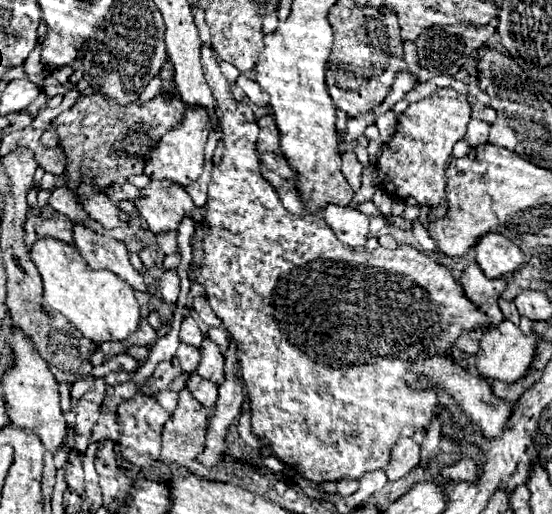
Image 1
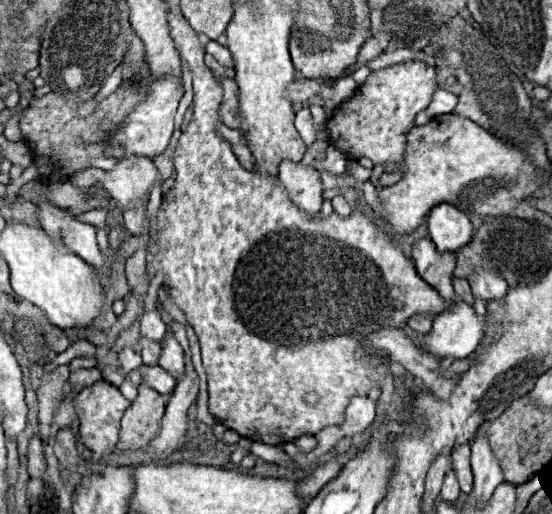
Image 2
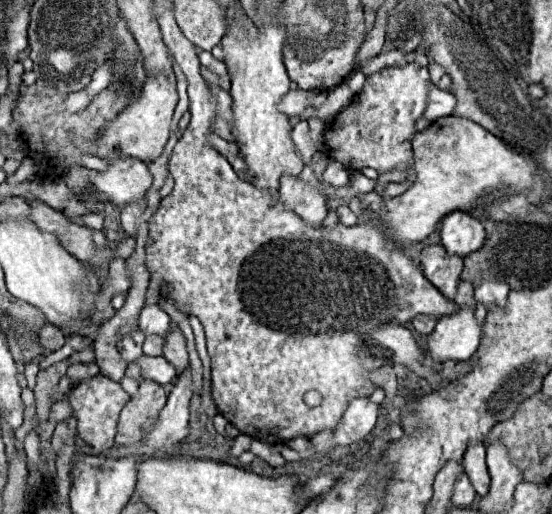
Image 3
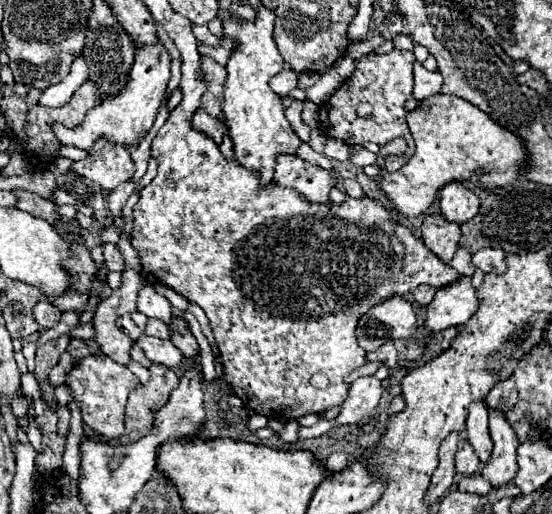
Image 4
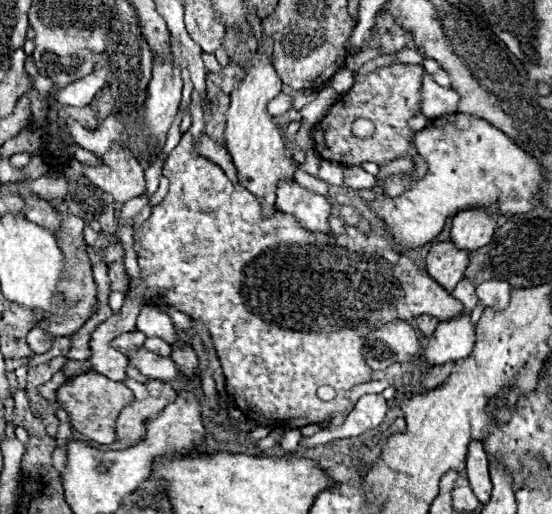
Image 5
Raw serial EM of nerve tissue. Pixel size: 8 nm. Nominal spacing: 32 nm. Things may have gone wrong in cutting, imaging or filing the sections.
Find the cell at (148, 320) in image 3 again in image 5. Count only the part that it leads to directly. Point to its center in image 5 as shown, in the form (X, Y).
(155, 322)

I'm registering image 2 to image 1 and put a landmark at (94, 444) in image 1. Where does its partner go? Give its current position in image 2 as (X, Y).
(57, 433)

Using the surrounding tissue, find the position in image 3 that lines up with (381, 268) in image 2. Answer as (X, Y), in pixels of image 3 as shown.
(390, 270)

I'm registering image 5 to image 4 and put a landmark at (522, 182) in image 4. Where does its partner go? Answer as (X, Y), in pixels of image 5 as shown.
(543, 211)

